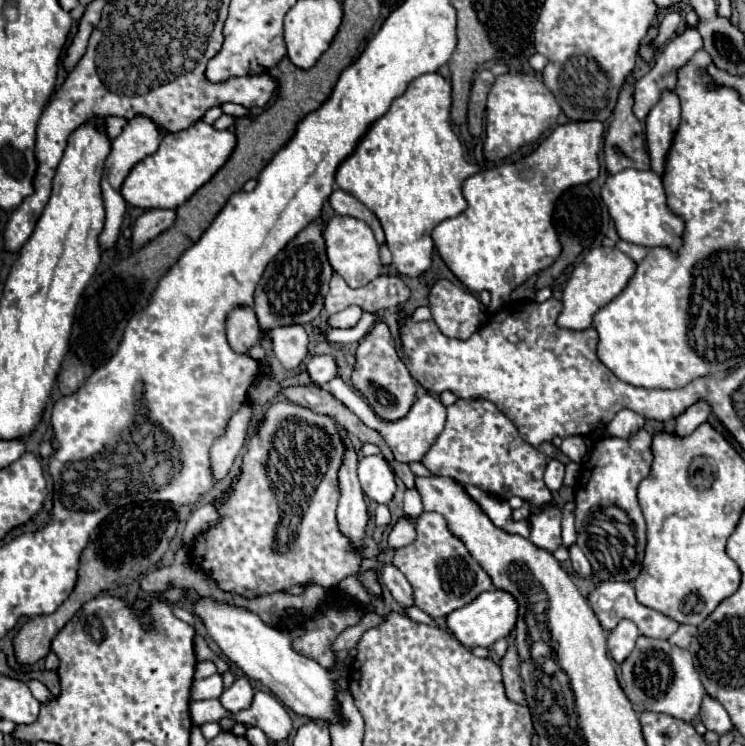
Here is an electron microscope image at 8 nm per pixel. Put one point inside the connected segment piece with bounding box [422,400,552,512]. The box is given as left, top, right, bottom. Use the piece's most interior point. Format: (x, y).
(479, 445)

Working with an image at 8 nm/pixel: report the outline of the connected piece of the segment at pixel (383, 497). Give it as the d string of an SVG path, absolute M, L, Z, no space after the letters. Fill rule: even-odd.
M364 456L358 462L358 478L364 494L380 504L388 504L394 496L396 482L388 462L382 456Z

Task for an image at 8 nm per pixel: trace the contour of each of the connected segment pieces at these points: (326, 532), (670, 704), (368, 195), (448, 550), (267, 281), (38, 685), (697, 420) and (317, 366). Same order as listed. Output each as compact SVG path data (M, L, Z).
M278 400L274 404L270 404L270 408L266 410L262 422L256 426L254 434L248 438L248 444L246 444L246 452L242 456L242 466L240 466L240 472L236 474L236 484L232 488L228 488L220 498L222 498L222 504L218 506L218 520L214 524L210 524L208 528L204 528L202 532L198 532L198 536L194 538L194 544L192 544L192 566L196 570L200 570L204 576L208 576L210 580L216 582L216 586L224 592L234 592L234 594L240 594L248 600L252 598L258 598L258 596L264 596L264 594L274 594L274 592L288 592L292 586L312 586L312 584L318 584L322 588L332 588L332 586L338 586L338 582L350 574L354 574L360 566L360 560L362 560L362 554L354 554L350 552L350 546L348 546L348 540L340 534L338 530L338 524L336 524L336 504L340 500L340 486L338 486L338 470L340 470L340 464L344 460L344 440L340 440L340 432L344 432L344 428L334 422L334 418L326 416L326 414L318 414L318 412L312 412L304 406L298 406L290 400Z
M640 636L636 640L634 654L622 662L622 678L626 682L626 696L638 714L660 712L690 722L698 716L702 696L706 694L688 650L676 648L668 640L656 640L648 636Z
M438 72L422 74L420 78L412 80L406 92L392 102L388 112L368 128L368 132L360 138L356 150L336 170L338 188L358 198L378 216L386 234L386 244L392 252L392 264L400 274L406 276L418 276L430 268L430 254L434 248L430 232L436 224L448 216L458 216L466 208L466 200L462 196L462 180L476 172L468 162L464 162L462 144L450 128L450 104L450 82Z
M422 512L416 524L416 532L416 540L410 546L398 548L392 562L412 584L414 604L428 616L444 618L452 610L462 608L462 604L476 600L482 592L494 590L490 576L472 558L464 542L450 532L444 516L438 512Z
M316 220L292 242L288 242L288 246L268 264L266 272L262 274L254 294L254 312L260 326L268 332L280 324L310 324L324 306L330 278L332 266L328 264L324 250L322 222Z
M30 680L28 686L30 686L30 690L32 690L32 694L34 694L36 700L40 700L40 702L48 702L48 700L52 698L50 690L48 690L42 682L38 682L38 680Z
M698 400L696 404L686 408L686 412L682 412L676 418L674 432L680 434L680 436L686 436L686 434L694 432L702 422L706 422L708 416L710 416L710 404L706 400Z
M314 356L306 362L306 372L314 384L324 386L336 376L336 362L332 356Z

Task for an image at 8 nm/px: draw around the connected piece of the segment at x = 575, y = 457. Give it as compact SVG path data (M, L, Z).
M568 436L568 438L562 442L560 450L562 450L572 462L578 462L578 464L582 464L582 462L588 458L588 444L586 444L586 440L584 440L582 436Z

